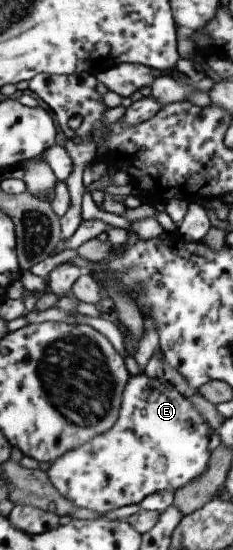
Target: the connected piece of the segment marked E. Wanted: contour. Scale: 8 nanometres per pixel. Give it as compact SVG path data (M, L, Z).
M144 373L128 377L122 391L116 422L108 431L100 433L92 440L76 449L70 449L62 457L54 459L45 472L50 484L70 501L75 508L86 508L98 514L131 504L140 504L140 501L160 491L176 491L192 483L206 471L210 452L207 444L210 436L210 427L202 413L192 407L176 389L159 379L150 379Z

